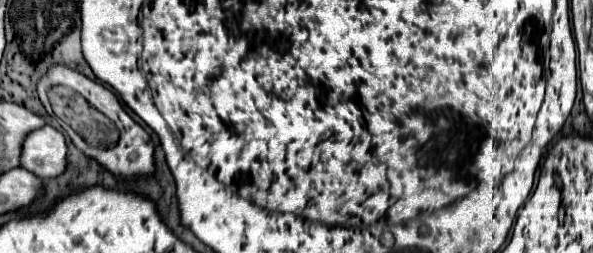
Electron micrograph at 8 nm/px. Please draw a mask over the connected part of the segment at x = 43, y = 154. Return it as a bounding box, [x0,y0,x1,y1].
[22,125,68,179]

